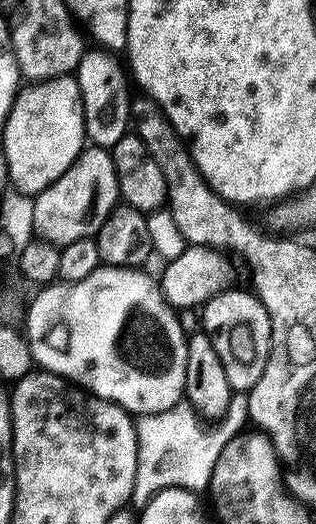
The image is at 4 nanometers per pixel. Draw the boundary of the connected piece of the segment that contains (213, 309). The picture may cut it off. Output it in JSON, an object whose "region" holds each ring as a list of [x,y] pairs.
{"region":[[[226,289],[204,304],[204,311],[203,330],[208,335],[211,345],[215,345],[219,361],[223,361],[223,369],[227,373],[230,387],[237,393],[249,392],[255,381],[263,377],[263,369],[267,367],[271,345],[271,321],[267,309],[256,294],[249,292],[248,295],[245,291]]]}

